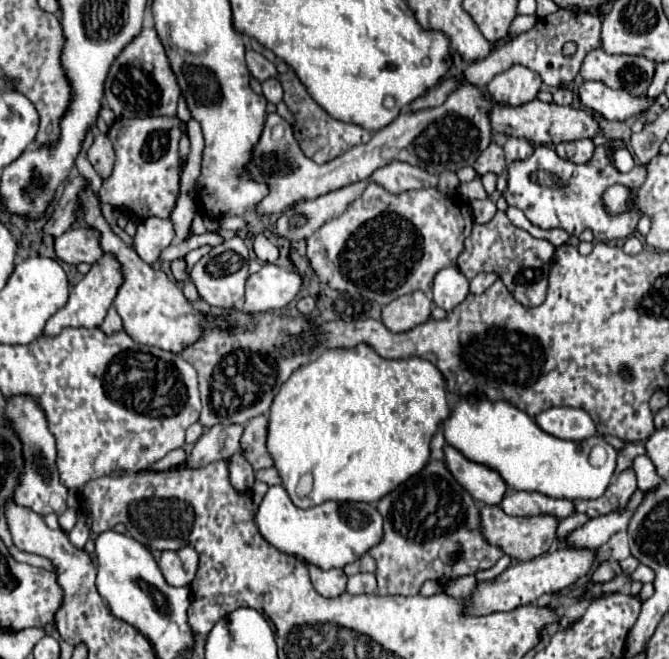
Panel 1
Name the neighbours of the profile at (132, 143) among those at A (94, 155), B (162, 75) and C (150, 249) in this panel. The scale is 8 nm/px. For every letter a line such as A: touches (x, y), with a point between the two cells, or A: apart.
A: touches (112, 167)
B: touches (153, 116)
C: touches (153, 216)

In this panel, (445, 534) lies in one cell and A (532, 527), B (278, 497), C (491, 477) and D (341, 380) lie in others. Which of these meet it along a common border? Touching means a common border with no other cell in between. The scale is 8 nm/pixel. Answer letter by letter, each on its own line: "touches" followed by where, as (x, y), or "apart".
A: touches (484, 535)
B: touches (382, 528)
C: touches (460, 484)
D: touches (403, 482)

